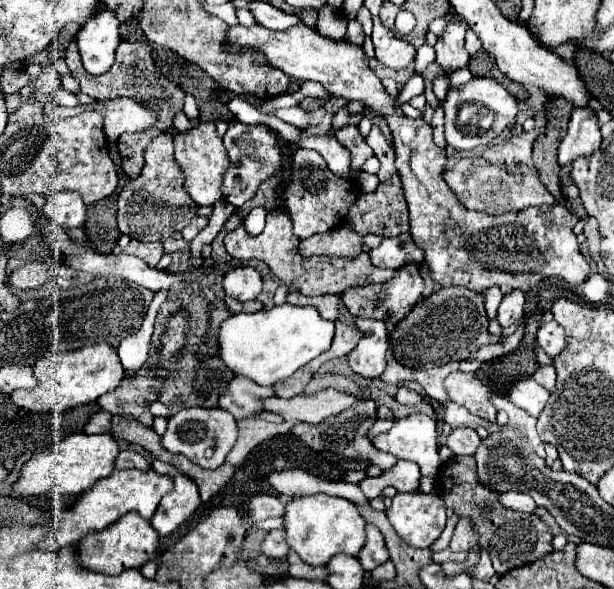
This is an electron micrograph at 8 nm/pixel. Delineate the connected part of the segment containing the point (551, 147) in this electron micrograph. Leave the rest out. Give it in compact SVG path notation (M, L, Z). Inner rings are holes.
M550 98L548 110L550 110L550 120L548 120L546 130L542 134L538 134L538 138L534 142L532 158L534 158L534 166L538 170L540 182L560 202L562 192L560 192L560 178L558 178L560 166L556 164L556 150L558 150L564 134L566 134L572 106L564 104L564 100L552 100Z

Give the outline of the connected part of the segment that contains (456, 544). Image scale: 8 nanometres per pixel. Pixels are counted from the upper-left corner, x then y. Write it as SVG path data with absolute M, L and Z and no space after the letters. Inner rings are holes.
M460 518L456 528L454 528L454 534L452 534L452 540L450 540L450 548L454 552L460 552L460 550L470 550L470 548L476 548L478 546L478 540L476 540L476 534L472 530L472 524L468 518Z

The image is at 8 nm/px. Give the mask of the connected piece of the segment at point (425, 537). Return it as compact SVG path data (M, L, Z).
M396 494L386 516L398 536L412 548L428 548L446 526L446 508L436 494Z

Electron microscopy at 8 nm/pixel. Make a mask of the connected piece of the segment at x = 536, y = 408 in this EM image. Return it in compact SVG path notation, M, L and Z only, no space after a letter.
M526 378L526 380L520 380L512 386L512 390L508 392L508 398L516 406L526 410L530 416L538 418L550 398L550 392L546 388L542 388L540 384L536 384L532 378Z

